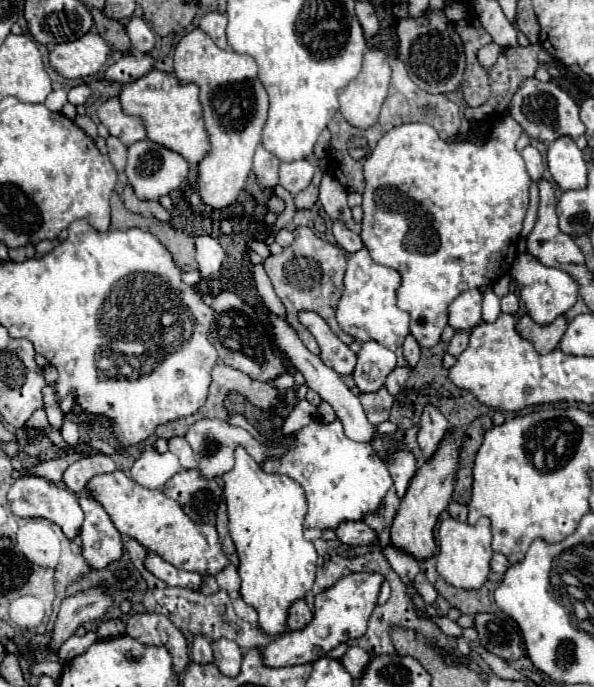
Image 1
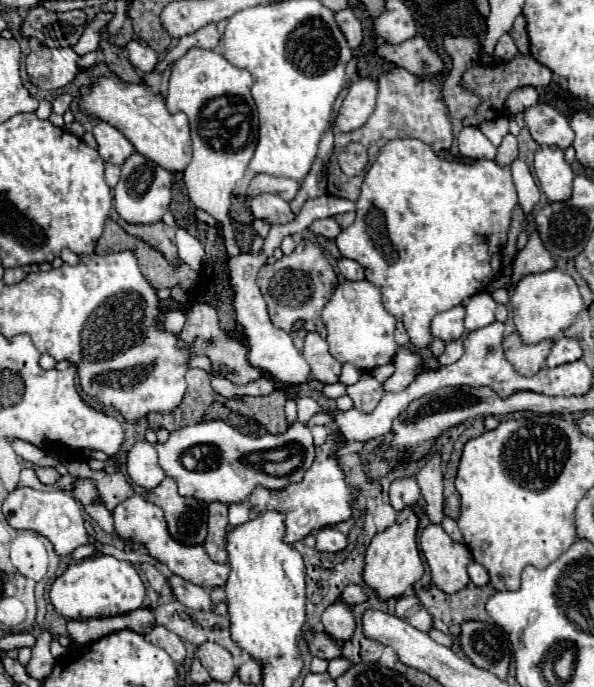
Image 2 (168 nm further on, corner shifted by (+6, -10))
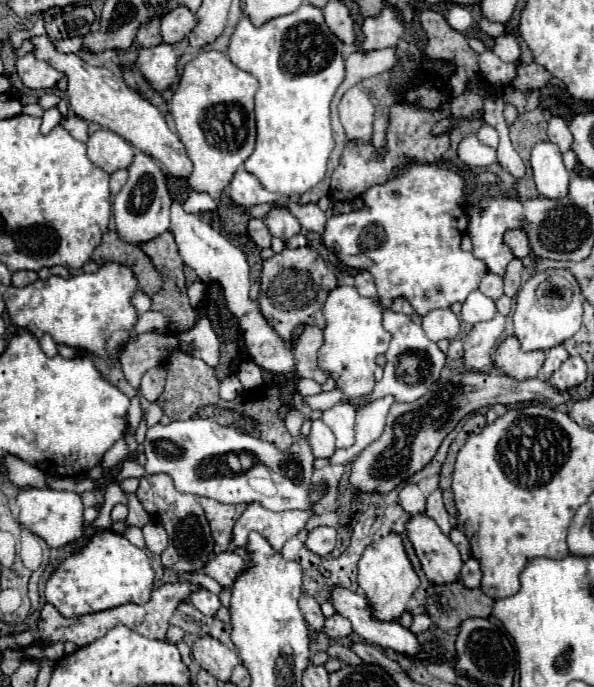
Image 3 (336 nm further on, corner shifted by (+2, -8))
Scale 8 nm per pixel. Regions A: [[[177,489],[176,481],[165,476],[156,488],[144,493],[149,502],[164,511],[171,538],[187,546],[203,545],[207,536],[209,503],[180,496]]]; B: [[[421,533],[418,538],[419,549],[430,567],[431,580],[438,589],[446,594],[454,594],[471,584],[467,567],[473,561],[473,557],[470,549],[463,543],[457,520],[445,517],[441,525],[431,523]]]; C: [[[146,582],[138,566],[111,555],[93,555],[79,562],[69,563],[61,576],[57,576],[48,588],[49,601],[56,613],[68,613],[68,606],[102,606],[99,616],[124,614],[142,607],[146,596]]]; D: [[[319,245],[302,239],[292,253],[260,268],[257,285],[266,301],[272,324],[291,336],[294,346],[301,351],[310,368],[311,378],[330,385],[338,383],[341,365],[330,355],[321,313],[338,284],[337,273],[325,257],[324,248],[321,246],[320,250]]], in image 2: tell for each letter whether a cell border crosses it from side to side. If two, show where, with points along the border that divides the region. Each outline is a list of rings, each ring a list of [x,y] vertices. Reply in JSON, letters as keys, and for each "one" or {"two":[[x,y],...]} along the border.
{"A":"one","B":{"two":[[441,525],[455,541],[462,541]]},"C":"one","D":{"two":[[324,339],[315,331],[310,331],[304,337],[302,350]]}}

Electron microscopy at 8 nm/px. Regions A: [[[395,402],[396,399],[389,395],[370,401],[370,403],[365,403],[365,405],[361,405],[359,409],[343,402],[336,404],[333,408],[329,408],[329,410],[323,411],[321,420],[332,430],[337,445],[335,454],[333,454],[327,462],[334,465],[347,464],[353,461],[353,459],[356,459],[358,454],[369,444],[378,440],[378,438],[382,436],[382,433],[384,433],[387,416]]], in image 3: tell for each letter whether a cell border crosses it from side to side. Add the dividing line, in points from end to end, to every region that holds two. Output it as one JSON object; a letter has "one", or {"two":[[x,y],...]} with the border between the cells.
{"A":{"two":[[357,409],[353,423],[354,440],[347,447],[337,449]]}}

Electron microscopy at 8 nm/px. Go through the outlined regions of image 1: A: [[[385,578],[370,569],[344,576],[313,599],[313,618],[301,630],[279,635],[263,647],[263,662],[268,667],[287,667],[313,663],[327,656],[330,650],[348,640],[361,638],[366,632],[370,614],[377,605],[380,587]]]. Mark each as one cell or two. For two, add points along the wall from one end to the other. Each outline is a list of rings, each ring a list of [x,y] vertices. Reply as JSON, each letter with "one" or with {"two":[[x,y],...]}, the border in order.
{"A":"one"}

